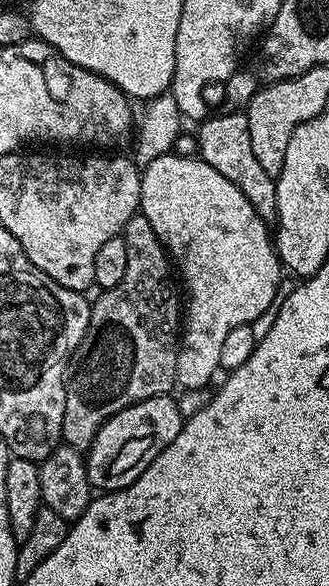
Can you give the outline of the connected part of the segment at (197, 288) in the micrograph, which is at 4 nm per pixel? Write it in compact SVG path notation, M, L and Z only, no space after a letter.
M168 154L161 158L157 158L153 162L149 162L149 166L142 169L141 172L141 198L139 199L139 207L141 209L141 215L145 218L149 218L149 226L153 226L153 230L159 236L159 241L173 257L178 271L179 268L183 271L185 279L197 279L199 271L201 271L202 268L208 268L208 270L219 279L216 284L191 284L188 286L187 292L185 288L185 323L181 328L181 343L179 345L179 353L177 354L175 383L180 389L189 392L199 392L214 378L215 372L218 373L220 371L221 346L225 343L227 335L233 330L237 330L237 326L245 326L246 324L251 325L265 309L272 307L272 305L276 303L277 297L279 296L279 282L281 279L279 253L275 250L273 236L269 231L268 225L257 214L257 210L253 210L249 198L245 198L245 194L241 194L241 190L237 190L237 186L233 186L233 182L229 182L229 178L221 178L221 174L217 174L217 170L213 170L213 166L209 166L204 160L193 156Z

